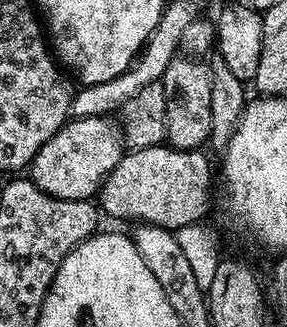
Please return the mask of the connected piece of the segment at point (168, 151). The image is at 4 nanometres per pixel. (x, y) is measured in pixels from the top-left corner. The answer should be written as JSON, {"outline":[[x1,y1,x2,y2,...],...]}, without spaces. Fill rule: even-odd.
{"outline":[[159,145,139,151,130,149,122,156,105,181,100,192,100,207,114,219,134,219,138,223,152,223,177,233,184,225,203,222,210,207,210,159,205,150,181,151,179,147]]}

